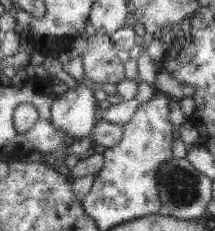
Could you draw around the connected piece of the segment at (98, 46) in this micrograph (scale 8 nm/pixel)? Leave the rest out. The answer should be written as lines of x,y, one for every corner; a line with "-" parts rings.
95,34
88,37
87,50
82,54
84,77
95,83
115,83
125,79
124,63
117,57
117,48
107,34

